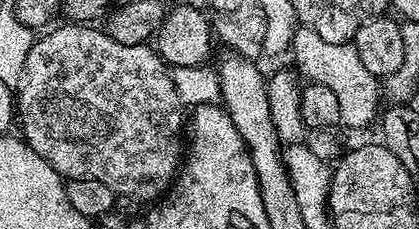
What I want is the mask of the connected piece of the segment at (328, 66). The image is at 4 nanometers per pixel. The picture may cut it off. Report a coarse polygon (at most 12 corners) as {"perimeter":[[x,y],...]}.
{"perimeter":[[299,27],[289,51],[309,83],[328,86],[340,121],[366,128],[379,115],[379,77],[353,43]]}

